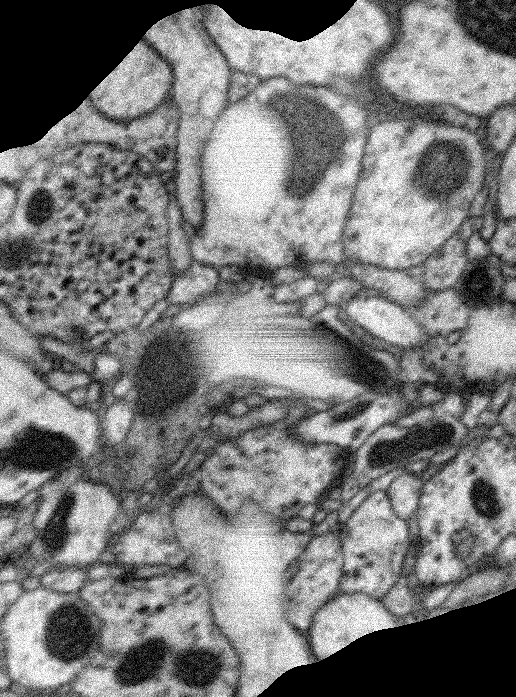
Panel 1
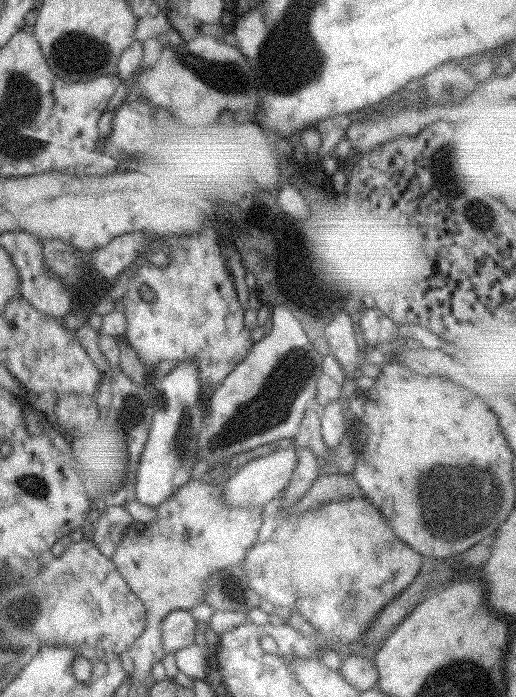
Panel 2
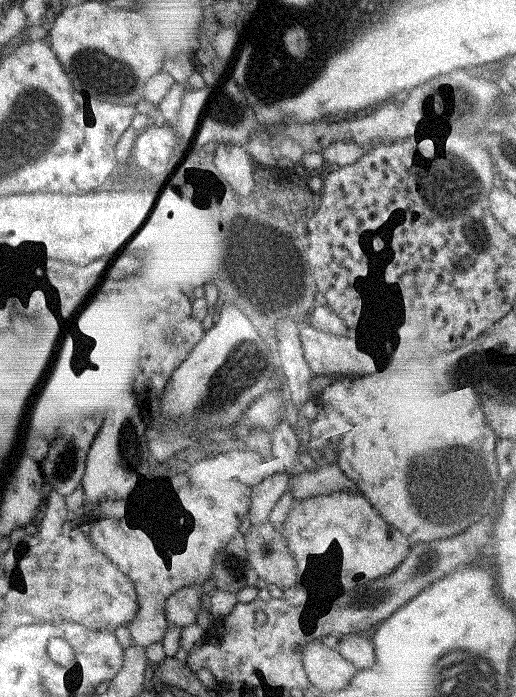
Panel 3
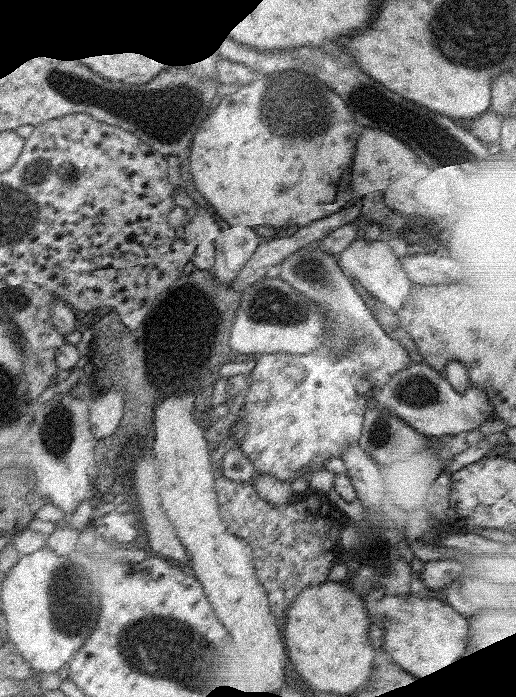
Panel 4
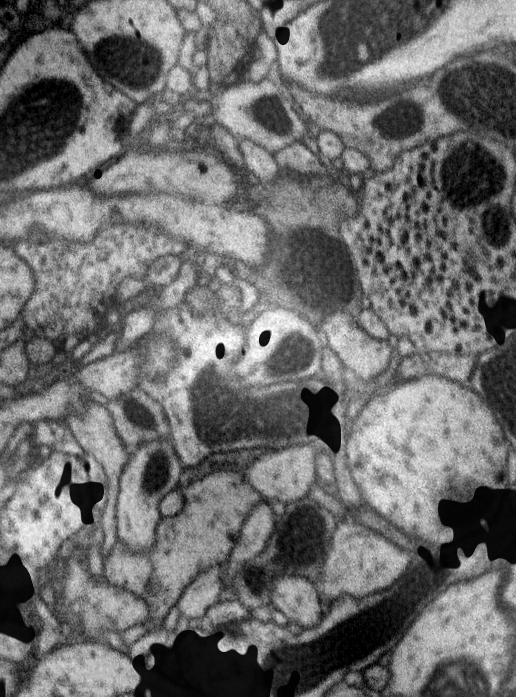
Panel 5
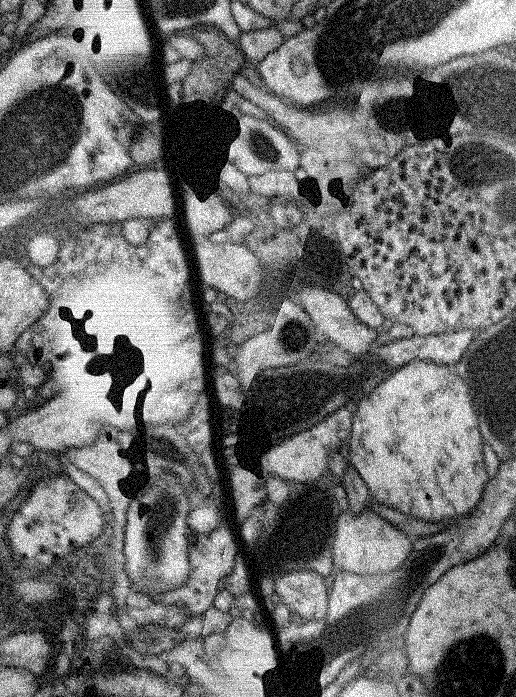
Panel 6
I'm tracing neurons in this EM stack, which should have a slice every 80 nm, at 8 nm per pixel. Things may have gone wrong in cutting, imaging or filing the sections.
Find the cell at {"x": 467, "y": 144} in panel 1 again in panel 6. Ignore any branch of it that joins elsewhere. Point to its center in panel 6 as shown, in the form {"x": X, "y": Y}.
{"x": 366, "y": 545}

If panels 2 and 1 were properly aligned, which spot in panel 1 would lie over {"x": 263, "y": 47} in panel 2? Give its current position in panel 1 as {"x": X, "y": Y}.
{"x": 25, "y": 470}

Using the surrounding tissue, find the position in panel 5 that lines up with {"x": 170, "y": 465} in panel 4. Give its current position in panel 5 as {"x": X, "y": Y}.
{"x": 191, "y": 209}

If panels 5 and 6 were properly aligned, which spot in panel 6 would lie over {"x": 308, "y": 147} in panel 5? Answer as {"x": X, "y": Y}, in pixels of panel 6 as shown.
{"x": 286, "y": 171}

